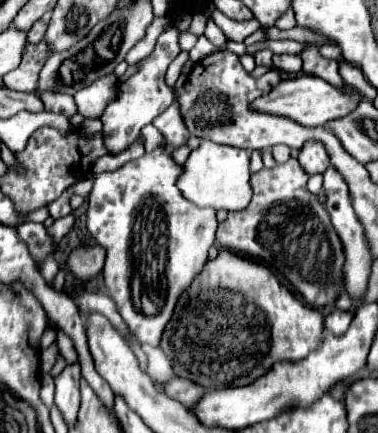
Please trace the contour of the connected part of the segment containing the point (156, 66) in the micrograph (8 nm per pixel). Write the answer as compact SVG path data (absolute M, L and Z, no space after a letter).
M178 27L166 29L160 35L154 51L148 55L148 59L142 59L138 63L138 71L120 83L120 91L118 91L118 97L114 99L114 103L110 103L104 109L104 115L100 117L104 123L102 133L104 133L106 147L114 155L122 153L126 147L130 147L138 139L140 129L146 127L148 123L152 123L154 117L164 113L170 107L170 103L174 101L174 91L172 91L172 87L166 85L166 69L168 69L168 63L172 63L172 59L180 53L178 35L180 35Z

